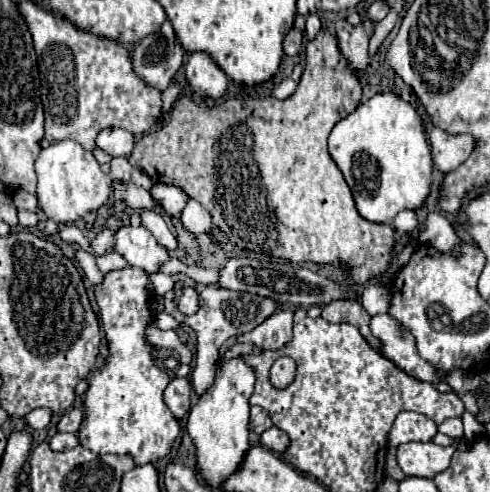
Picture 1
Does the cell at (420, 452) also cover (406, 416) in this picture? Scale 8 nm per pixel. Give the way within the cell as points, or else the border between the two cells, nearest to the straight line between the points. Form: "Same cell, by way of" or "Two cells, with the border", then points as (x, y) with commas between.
Two cells, with the border (396, 448), (399, 445), (402, 445), (403, 443), (410, 443), (413, 441), (432, 441)

